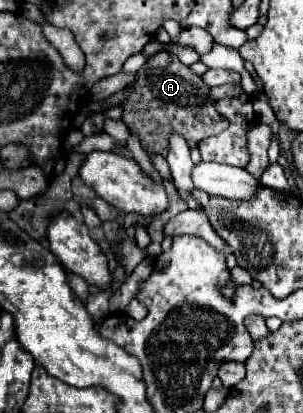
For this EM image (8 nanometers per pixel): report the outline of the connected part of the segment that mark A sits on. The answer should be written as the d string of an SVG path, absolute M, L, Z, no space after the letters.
M159 51L137 71L133 91L123 103L123 121L149 155L167 157L167 137L171 133L181 133L193 149L203 139L227 129L227 119L215 111L215 99L209 97L209 91L211 87L203 83L201 75L193 73L175 55Z

